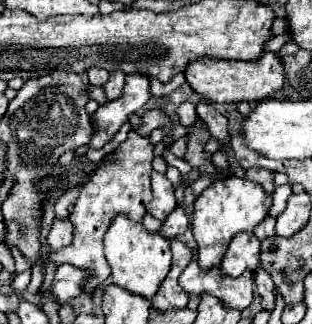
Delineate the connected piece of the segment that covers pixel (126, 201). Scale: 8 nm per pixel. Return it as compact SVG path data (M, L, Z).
M132 114L130 124L132 130L128 134L128 140L120 144L118 150L114 150L108 158L108 162L100 164L98 170L92 174L88 184L80 190L74 208L70 212L70 222L74 226L74 240L70 246L60 248L56 252L48 254L48 262L54 266L60 264L72 264L76 268L82 268L88 272L88 280L84 284L84 292L92 294L108 276L110 276L110 266L104 258L102 250L102 238L112 224L112 220L118 214L124 214L132 218L134 222L142 222L142 216L146 214L146 206L152 200L152 190L150 190L150 174L152 174L152 158L154 158L154 146L146 136L136 134L136 128L140 126L140 116Z

